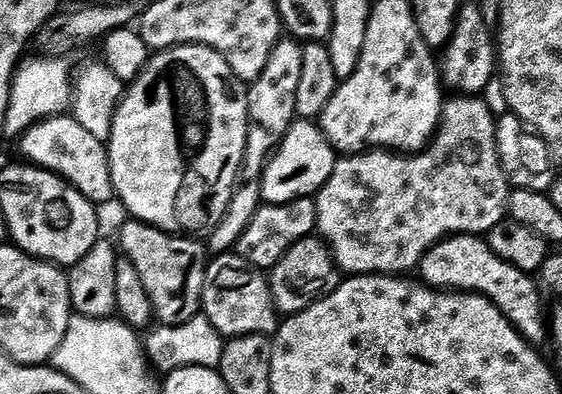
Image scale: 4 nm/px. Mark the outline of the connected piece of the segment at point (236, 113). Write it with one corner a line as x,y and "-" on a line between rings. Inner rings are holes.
188,43
187,45
179,45
175,47
175,53
167,53
171,55
171,61
167,63
173,65
187,65
187,73
193,72
194,69
199,69
201,84
203,85
203,93
209,95
211,99
211,115
213,115
213,123
211,123
211,137
207,147
245,147
247,145
247,133
249,132
249,88
246,80
238,79
237,74
231,69
231,65
227,65
224,55
220,55
215,49
204,47
198,43

